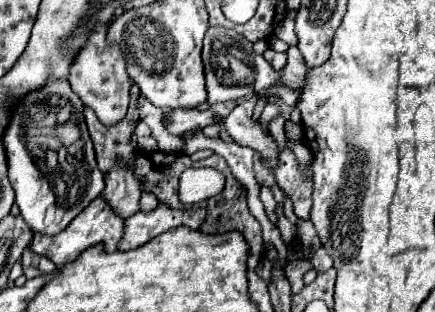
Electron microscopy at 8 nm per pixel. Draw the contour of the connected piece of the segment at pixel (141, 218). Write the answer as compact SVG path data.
M160 202L150 212L138 210L130 218L126 218L124 244L120 246L120 250L138 248L138 246L146 244L148 240L156 238L158 234L162 234L170 228L176 228L176 226L188 226L188 228L198 230L202 226L202 222L204 222L204 208L176 210L176 208L170 208L168 204Z

